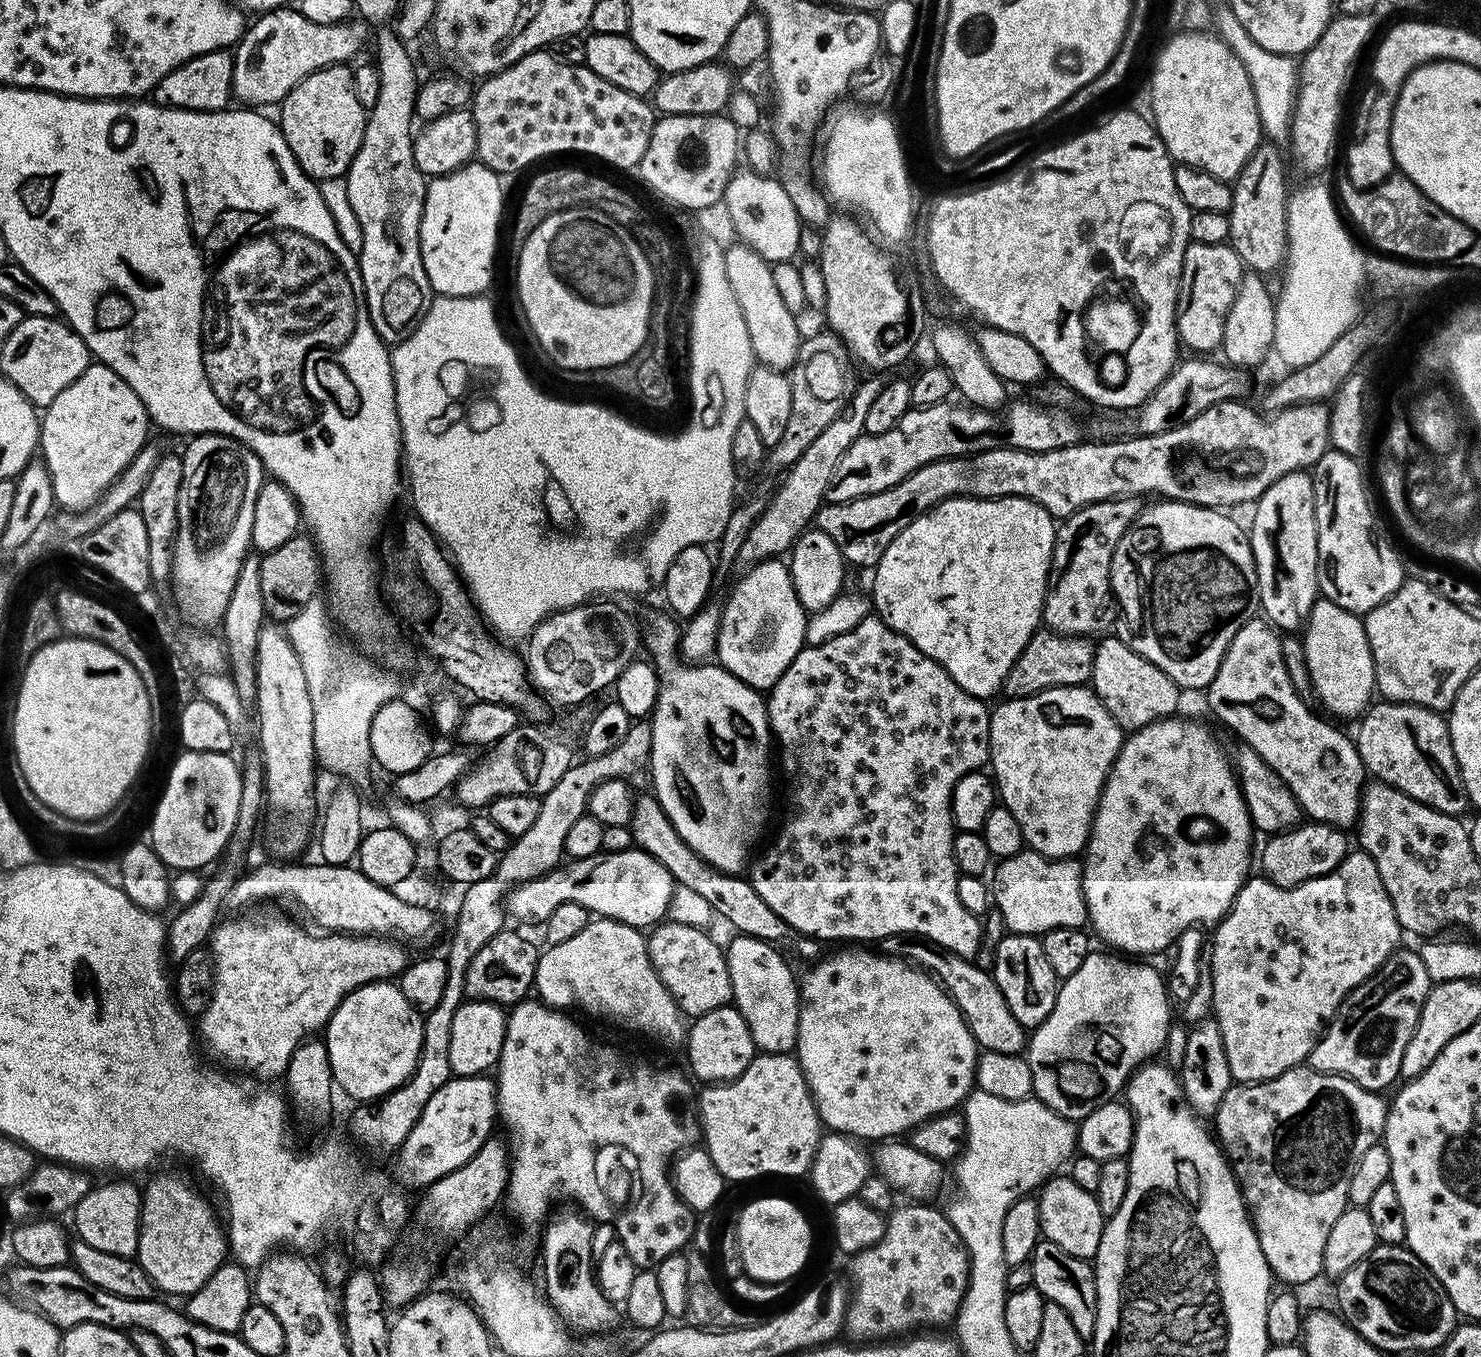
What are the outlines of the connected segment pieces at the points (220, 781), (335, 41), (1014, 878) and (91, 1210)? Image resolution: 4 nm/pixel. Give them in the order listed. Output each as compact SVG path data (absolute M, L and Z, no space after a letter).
M224 754L184 756L184 760L176 764L176 769L172 772L172 784L168 784L168 793L164 796L164 804L160 804L156 819L150 822L150 843L165 866L172 870L201 870L228 848L236 826L239 786L238 764L228 764L228 760L224 760Z
M291 6L275 8L273 12L257 15L255 20L256 24L249 23L244 37L235 45L232 60L232 94L244 106L279 105L286 94L290 94L290 90L294 90L294 86L298 86L298 82L305 80L310 73L329 68L331 64L347 65L348 59L364 44L364 32L358 25L350 24L351 22L319 25Z
M1021 850L1011 858L1012 864L1000 862L995 865L990 879L990 900L1000 911L1009 933L1018 936L1043 937L1044 933L1059 928L1084 928L1088 924L1088 907L1082 890L1083 867L1076 866L1072 872L1072 888L1064 881L1061 861L1040 852Z
M112 1178L109 1184L97 1183L78 1202L74 1209L76 1216L75 1235L85 1240L94 1250L114 1254L115 1256L135 1257L138 1246L138 1234L140 1233L140 1205L142 1203L142 1192L138 1187L127 1184L127 1179Z

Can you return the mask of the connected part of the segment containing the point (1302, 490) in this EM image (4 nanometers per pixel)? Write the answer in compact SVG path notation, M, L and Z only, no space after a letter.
M1289 470L1255 501L1250 539L1258 574L1260 607L1269 624L1281 633L1299 633L1316 605L1318 586L1318 530L1313 477L1304 470Z

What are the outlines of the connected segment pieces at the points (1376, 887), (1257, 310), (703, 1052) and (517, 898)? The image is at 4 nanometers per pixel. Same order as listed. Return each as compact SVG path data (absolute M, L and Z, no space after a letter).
M1363 850L1349 851L1344 861L1330 874L1319 876L1313 880L1302 882L1293 888L1280 888L1271 884L1263 875L1256 874L1245 880L1244 885L1238 890L1234 902L1226 915L1220 917L1215 925L1216 933L1210 937L1213 946L1213 1000L1212 1012L1214 1019L1222 1030L1222 1042L1226 1046L1226 1062L1230 1062L1230 1074L1236 1082L1255 1082L1258 1080L1272 1080L1282 1074L1287 1068L1301 1067L1307 1061L1310 1053L1328 1021L1335 1016L1338 1006L1343 1000L1358 987L1363 980L1370 978L1386 962L1391 952L1401 947L1402 929L1398 918L1394 914L1394 906L1390 902L1390 894L1386 894L1386 886L1378 874L1378 866L1374 866L1374 858Z
M1251 270L1245 271L1234 294L1234 302L1226 314L1224 334L1222 337L1223 359L1229 365L1252 370L1255 364L1260 364L1273 351L1272 339L1276 333L1276 300L1274 292L1268 289L1263 275Z
M723 1004L718 1010L710 1010L706 1014L695 1017L686 1032L687 1044L688 1064L692 1067L693 1072L691 1075L697 1081L699 1081L698 1079L704 1080L700 1082L708 1086L726 1084L730 1080L737 1080L742 1074L742 1070L746 1070L750 1066L750 1062L757 1059L758 1056L756 1043L750 1034L750 1026L746 1026L746 1018L742 1018L740 1011L732 1004Z
M633 846L621 852L604 852L599 856L581 860L569 859L553 868L545 876L539 876L536 880L528 881L527 884L518 884L515 888L509 888L506 893L506 912L511 919L513 916L516 920L543 922L550 918L550 914L554 914L554 910L562 902L578 902L578 906L588 909L589 913L597 917L617 920L623 924L629 924L631 928L644 930L661 923L667 917L668 904L672 900L673 891L674 881L666 866L662 866L650 854Z

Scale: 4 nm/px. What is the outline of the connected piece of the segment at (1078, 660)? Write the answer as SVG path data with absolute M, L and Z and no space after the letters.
M1038 630L1006 674L1003 695L1008 698L1033 696L1048 688L1075 688L1091 681L1096 644L1087 636L1064 636L1061 632Z

